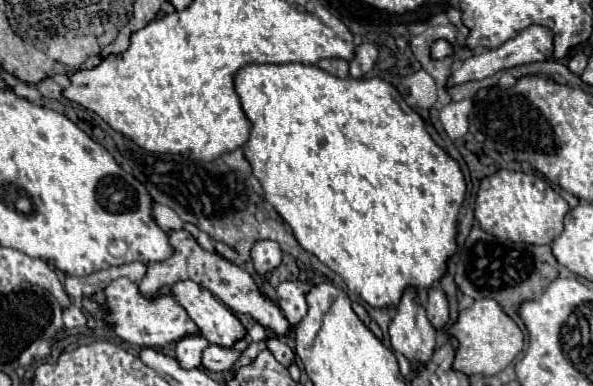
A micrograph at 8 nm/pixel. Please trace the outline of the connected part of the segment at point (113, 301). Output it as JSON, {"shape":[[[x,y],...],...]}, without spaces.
{"shape":[[[121,277],[121,281],[111,281],[105,289],[107,293],[107,305],[111,309],[111,315],[105,315],[101,307],[93,299],[85,299],[83,307],[93,313],[97,319],[115,323],[115,333],[129,345],[145,345],[145,347],[165,347],[167,343],[179,341],[183,337],[199,335],[197,325],[193,325],[191,317],[185,313],[185,309],[173,299],[173,297],[145,297],[139,293],[137,283],[129,281],[127,277]]]}

